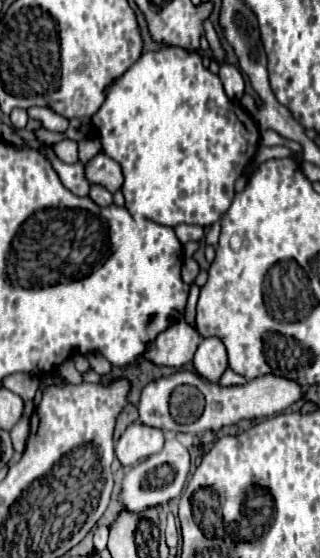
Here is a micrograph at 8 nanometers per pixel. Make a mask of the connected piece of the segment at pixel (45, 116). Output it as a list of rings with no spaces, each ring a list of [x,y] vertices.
[[[34,106],[34,108],[28,108],[28,116],[34,120],[40,120],[42,126],[52,130],[52,132],[66,132],[68,130],[68,120],[60,114],[56,114],[54,110]]]

